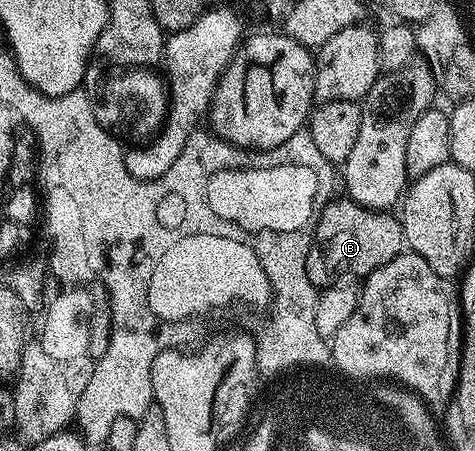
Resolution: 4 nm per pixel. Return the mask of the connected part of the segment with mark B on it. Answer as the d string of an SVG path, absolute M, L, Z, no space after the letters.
M332 199L323 206L323 212L319 214L319 224L315 226L313 238L314 249L305 263L305 271L309 271L309 283L322 291L334 281L344 279L362 279L368 277L377 267L389 263L398 253L404 252L403 223L394 212L366 209L350 199Z

